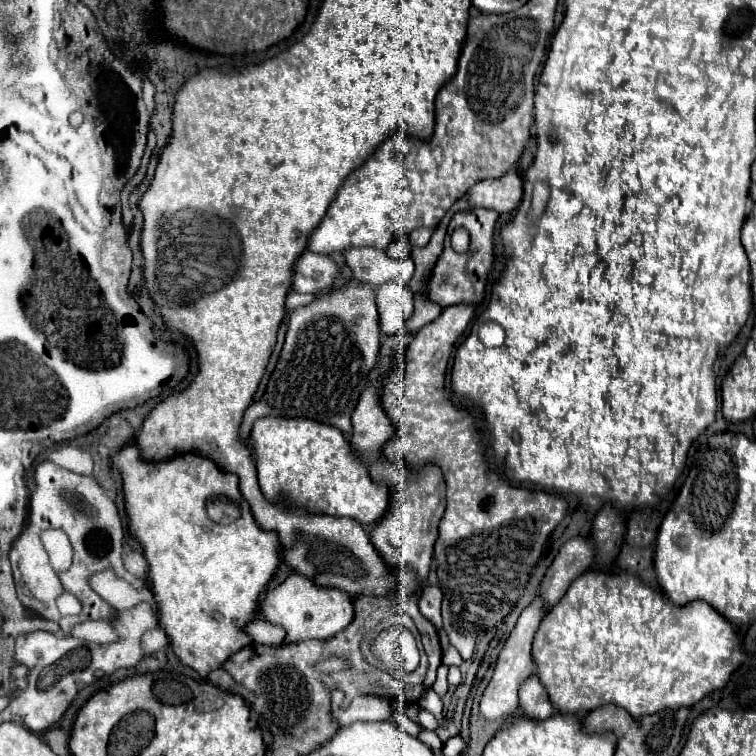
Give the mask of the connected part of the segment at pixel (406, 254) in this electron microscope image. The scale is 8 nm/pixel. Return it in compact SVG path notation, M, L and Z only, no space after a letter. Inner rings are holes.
M403 236L403 238L398 240L393 240L393 242L387 246L387 252L389 252L389 256L393 256L395 260L411 258L411 244L408 236Z

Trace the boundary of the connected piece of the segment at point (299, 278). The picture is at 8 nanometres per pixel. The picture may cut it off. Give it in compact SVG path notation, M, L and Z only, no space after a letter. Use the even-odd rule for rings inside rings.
M305 250L293 264L291 290L299 294L321 294L333 286L337 276L339 268L331 258Z

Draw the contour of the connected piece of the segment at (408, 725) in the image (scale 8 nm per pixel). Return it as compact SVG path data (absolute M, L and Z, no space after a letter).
M395 712L395 724L397 726L401 726L405 732L409 732L409 734L413 734L413 736L417 736L417 726L413 724L413 720L405 714L405 712Z

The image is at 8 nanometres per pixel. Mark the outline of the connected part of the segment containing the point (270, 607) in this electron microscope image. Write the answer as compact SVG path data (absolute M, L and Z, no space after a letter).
M291 574L283 584L269 590L259 602L259 616L271 624L285 628L283 644L297 644L303 640L325 640L345 630L353 620L353 600L341 590L321 590L301 574Z

